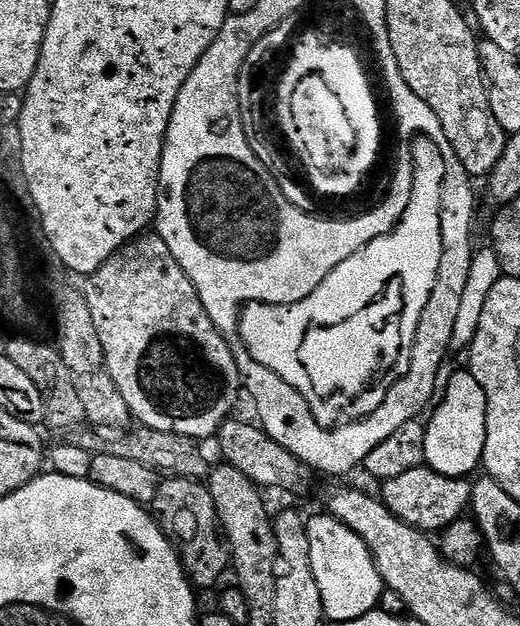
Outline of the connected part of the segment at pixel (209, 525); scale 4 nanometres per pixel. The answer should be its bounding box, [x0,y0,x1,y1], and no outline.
[151,477,231,590]

